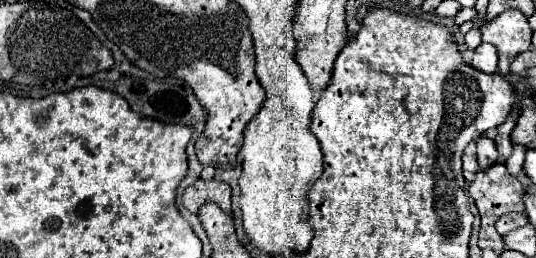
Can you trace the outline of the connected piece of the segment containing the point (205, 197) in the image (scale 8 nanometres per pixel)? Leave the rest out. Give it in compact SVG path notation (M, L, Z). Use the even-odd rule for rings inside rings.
M198 180L194 186L188 186L182 194L182 204L188 212L198 212L198 208L206 202L218 204L224 212L230 212L230 188L220 180Z

